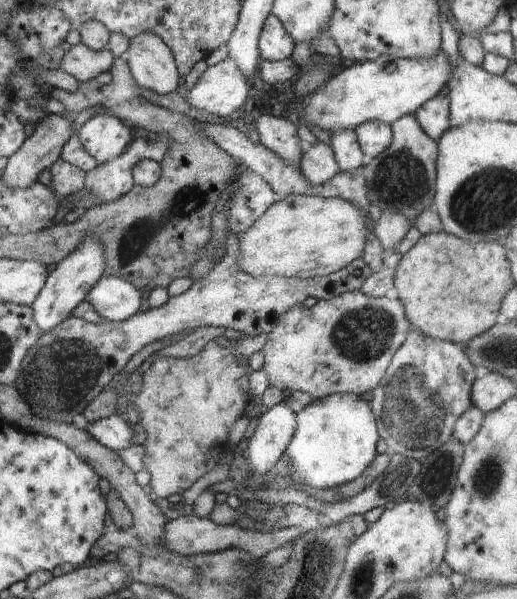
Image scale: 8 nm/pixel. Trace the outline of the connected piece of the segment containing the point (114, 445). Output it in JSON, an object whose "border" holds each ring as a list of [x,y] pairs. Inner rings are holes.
{"border":[[[120,414],[111,415],[92,422],[85,429],[105,448],[120,452],[134,444],[134,428]]]}

